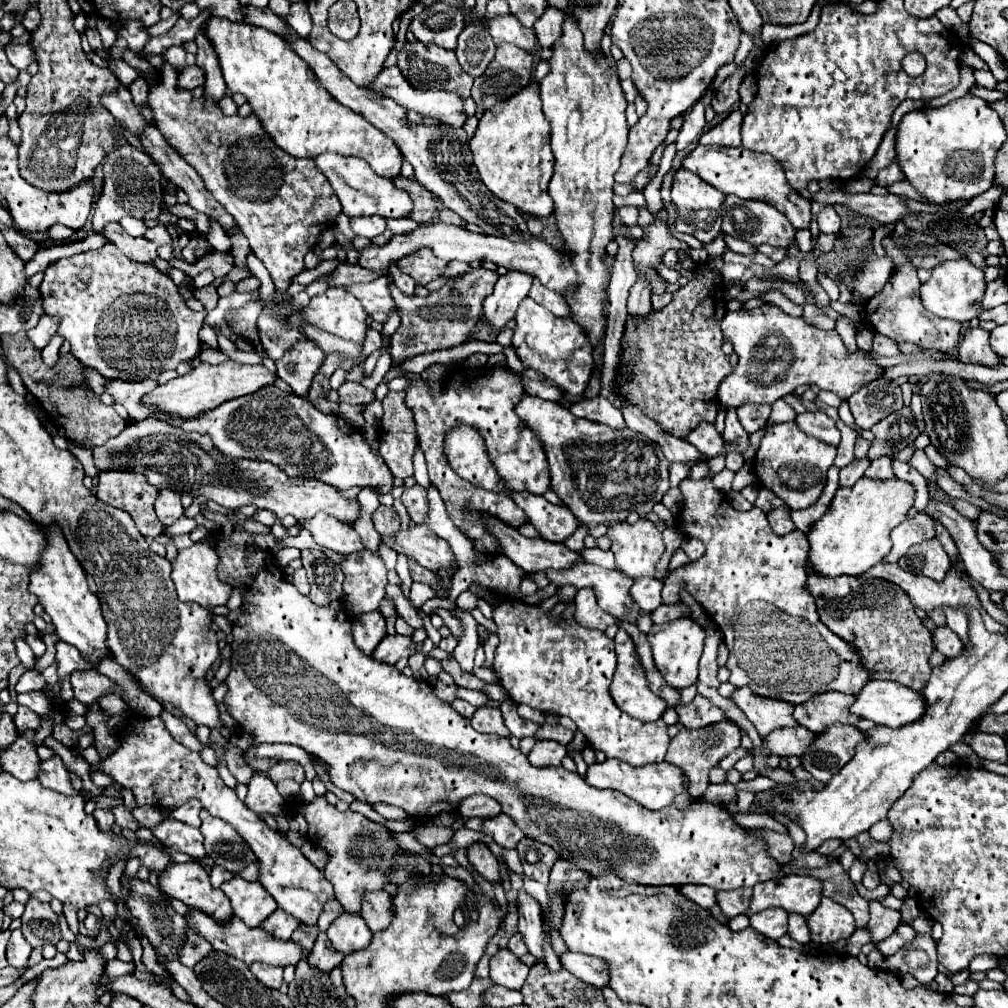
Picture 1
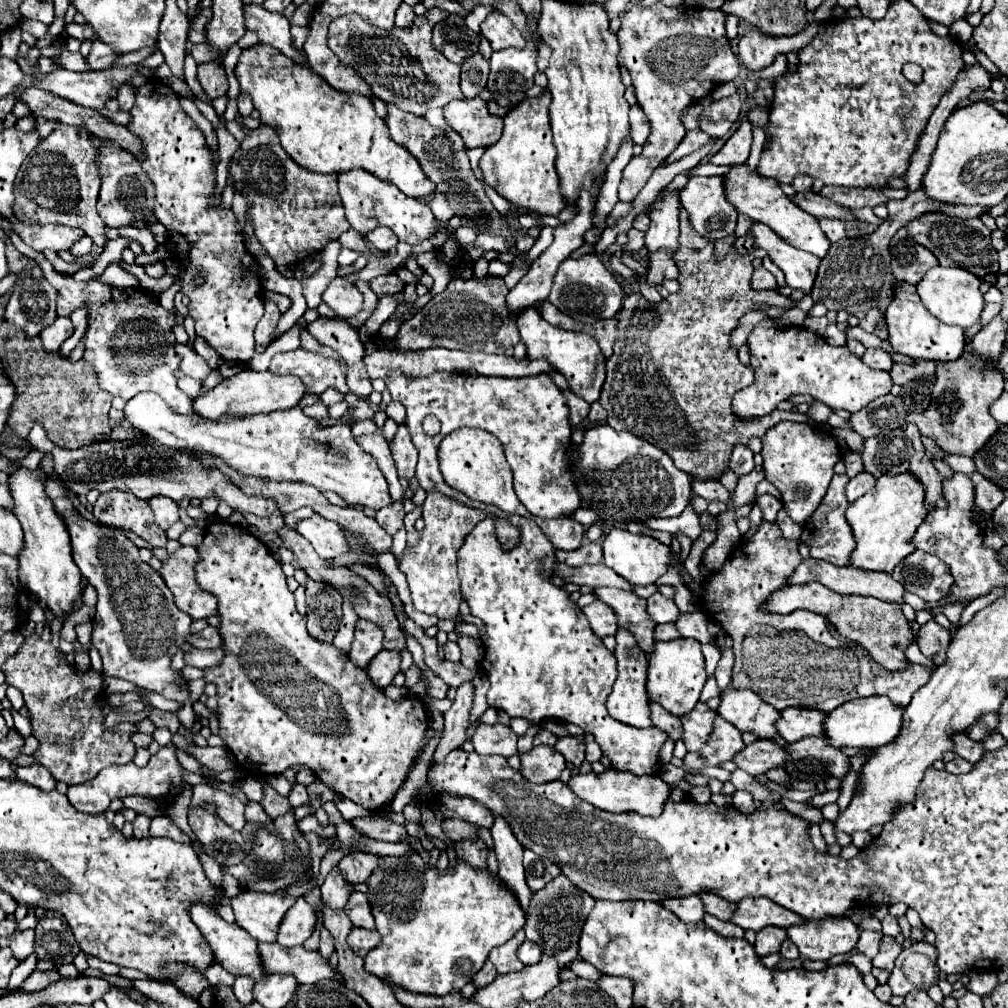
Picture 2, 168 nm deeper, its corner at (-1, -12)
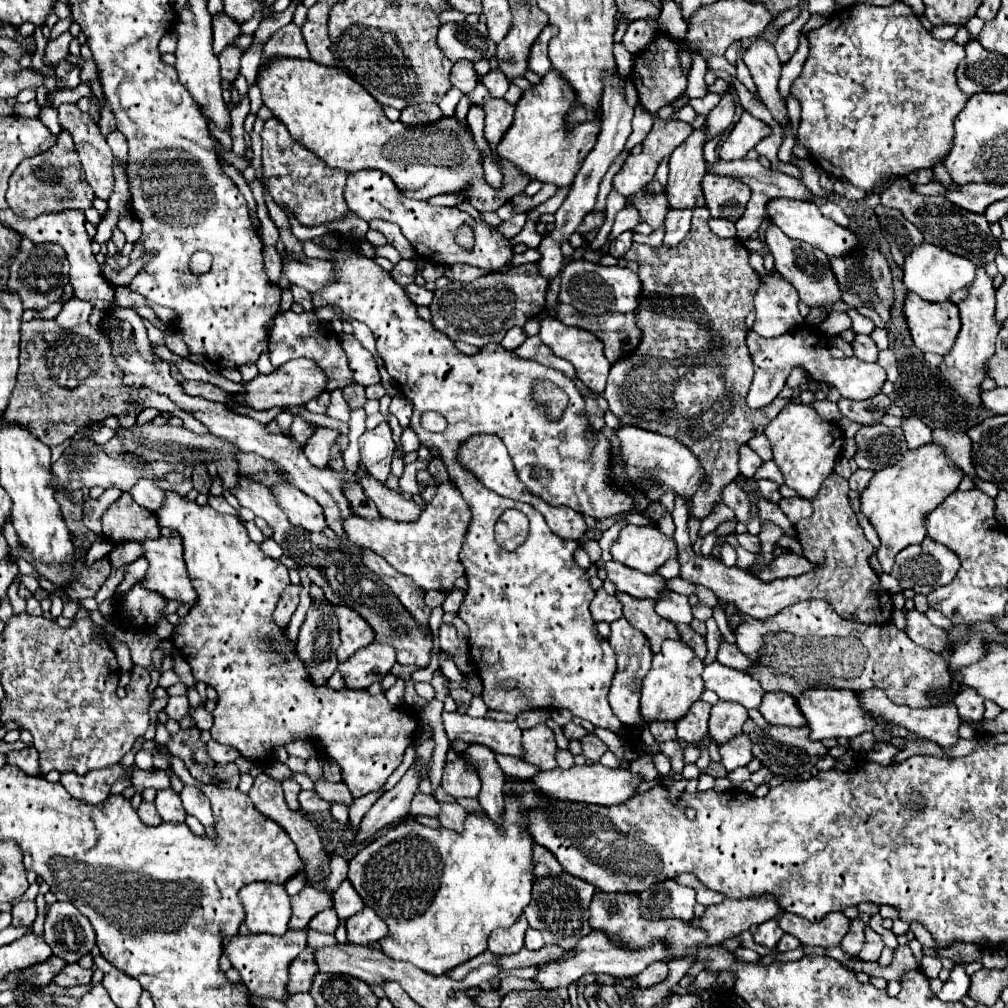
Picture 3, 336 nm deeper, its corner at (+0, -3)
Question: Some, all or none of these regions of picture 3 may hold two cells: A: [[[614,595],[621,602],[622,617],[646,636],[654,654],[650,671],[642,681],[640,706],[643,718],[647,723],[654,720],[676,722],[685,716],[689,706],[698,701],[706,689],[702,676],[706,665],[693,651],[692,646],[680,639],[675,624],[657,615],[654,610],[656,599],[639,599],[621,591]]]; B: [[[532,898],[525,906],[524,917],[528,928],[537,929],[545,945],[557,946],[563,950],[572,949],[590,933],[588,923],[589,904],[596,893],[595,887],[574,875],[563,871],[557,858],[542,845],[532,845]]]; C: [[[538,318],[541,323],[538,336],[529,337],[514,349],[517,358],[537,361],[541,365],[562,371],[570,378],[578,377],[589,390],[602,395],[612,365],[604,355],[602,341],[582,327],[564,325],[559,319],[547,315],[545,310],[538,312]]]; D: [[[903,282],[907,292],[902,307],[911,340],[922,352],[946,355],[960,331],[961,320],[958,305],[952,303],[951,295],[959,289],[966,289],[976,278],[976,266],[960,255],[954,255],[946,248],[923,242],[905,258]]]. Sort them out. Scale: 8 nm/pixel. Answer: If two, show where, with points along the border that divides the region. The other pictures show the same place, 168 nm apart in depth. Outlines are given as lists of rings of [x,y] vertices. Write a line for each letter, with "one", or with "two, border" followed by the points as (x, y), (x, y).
A: two, border (679, 638), (665, 638), (656, 654)
B: two, border (563, 873), (548, 875), (534, 878)
C: two, border (538, 336), (555, 354), (571, 363), (576, 376)
D: two, border (908, 291), (913, 290), (930, 302), (950, 301)

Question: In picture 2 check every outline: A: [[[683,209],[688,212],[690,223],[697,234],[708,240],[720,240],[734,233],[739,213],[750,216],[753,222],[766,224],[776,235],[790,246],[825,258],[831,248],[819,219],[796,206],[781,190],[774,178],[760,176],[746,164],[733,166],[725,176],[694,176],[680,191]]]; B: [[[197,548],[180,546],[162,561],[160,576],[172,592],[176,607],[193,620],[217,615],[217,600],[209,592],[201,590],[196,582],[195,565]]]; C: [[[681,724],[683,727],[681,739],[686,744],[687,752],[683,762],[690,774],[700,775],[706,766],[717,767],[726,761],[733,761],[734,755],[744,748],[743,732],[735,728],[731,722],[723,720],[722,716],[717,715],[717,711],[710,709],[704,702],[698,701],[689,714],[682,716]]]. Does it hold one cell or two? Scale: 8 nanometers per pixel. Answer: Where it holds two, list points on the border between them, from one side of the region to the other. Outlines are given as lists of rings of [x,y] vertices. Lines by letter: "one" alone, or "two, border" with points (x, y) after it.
A: two, border (724, 176), (726, 198), (739, 212)
B: one
C: two, border (716, 714), (713, 717), (712, 729), (705, 743), (698, 749), (687, 752)

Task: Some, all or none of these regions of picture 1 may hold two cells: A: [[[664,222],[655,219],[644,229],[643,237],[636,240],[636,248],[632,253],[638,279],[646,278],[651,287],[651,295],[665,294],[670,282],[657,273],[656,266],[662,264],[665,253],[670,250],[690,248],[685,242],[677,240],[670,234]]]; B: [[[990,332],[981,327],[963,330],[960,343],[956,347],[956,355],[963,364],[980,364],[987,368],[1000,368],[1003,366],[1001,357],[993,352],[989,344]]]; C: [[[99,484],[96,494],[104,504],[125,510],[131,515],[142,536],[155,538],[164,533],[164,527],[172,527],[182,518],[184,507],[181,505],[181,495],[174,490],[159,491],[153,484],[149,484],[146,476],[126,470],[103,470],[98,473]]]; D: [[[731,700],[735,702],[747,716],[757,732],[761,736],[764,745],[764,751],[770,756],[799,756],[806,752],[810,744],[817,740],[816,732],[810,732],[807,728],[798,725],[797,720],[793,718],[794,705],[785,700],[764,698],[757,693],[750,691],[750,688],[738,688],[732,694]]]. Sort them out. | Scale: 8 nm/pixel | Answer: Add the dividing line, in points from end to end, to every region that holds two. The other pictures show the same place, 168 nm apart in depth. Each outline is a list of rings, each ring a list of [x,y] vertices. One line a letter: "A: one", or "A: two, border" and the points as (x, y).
A: one
B: one
C: two, border (159, 491), (153, 504), (153, 509), (156, 517), (164, 526)
D: two, border (798, 725), (774, 729), (763, 739)

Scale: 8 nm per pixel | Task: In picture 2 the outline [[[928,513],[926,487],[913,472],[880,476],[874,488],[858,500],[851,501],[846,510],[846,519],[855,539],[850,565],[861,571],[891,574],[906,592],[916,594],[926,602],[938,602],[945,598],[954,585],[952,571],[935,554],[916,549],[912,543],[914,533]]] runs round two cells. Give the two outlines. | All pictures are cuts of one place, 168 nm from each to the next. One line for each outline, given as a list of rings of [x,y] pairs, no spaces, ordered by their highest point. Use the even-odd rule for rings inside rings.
[[[913,472],[880,476],[874,488],[858,500],[851,501],[846,510],[846,519],[855,539],[850,565],[860,568],[861,571],[891,574],[906,556],[916,550],[912,543],[914,533],[928,513],[930,511],[926,504],[926,487]]]
[[[916,549],[906,556],[891,573],[906,592],[916,594],[926,602],[945,598],[954,585],[952,571],[935,554]]]

